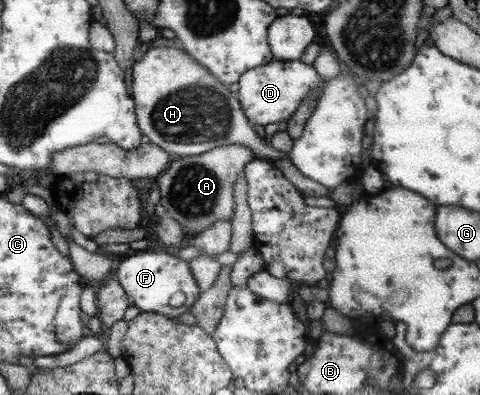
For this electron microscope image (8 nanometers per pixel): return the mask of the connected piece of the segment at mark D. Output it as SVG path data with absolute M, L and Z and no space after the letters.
M274 59L271 63L246 71L238 83L237 95L250 122L264 126L291 119L302 107L301 101L307 96L315 96L315 100L319 101L323 88L327 87L327 79L318 73L314 65L306 64L301 59L284 62Z

